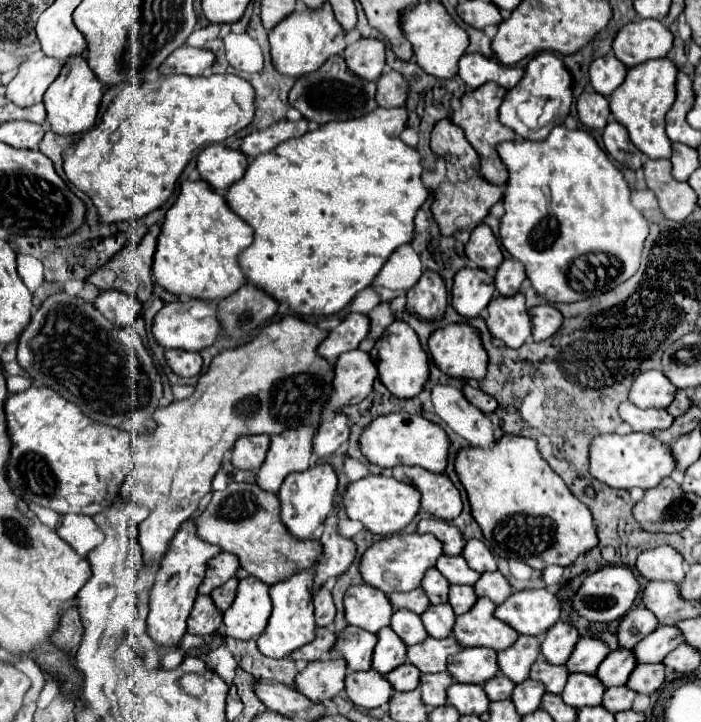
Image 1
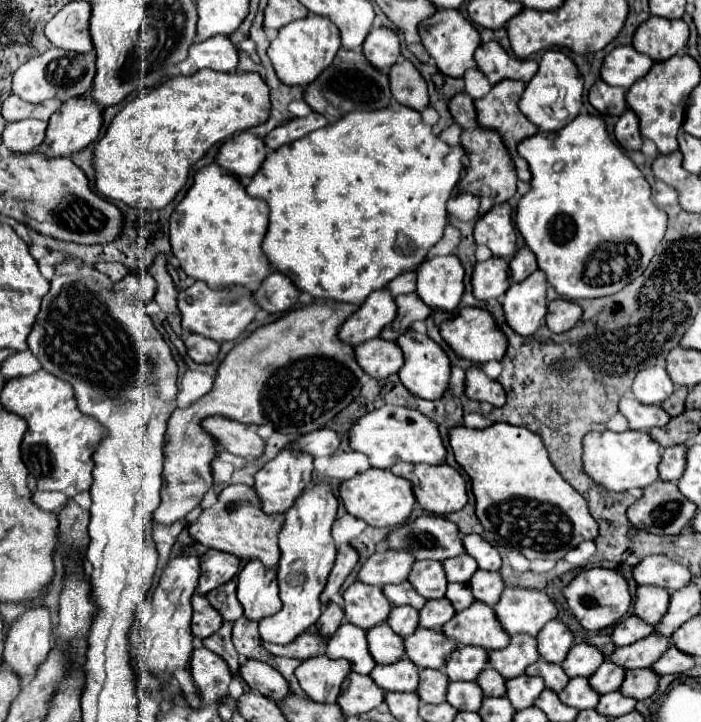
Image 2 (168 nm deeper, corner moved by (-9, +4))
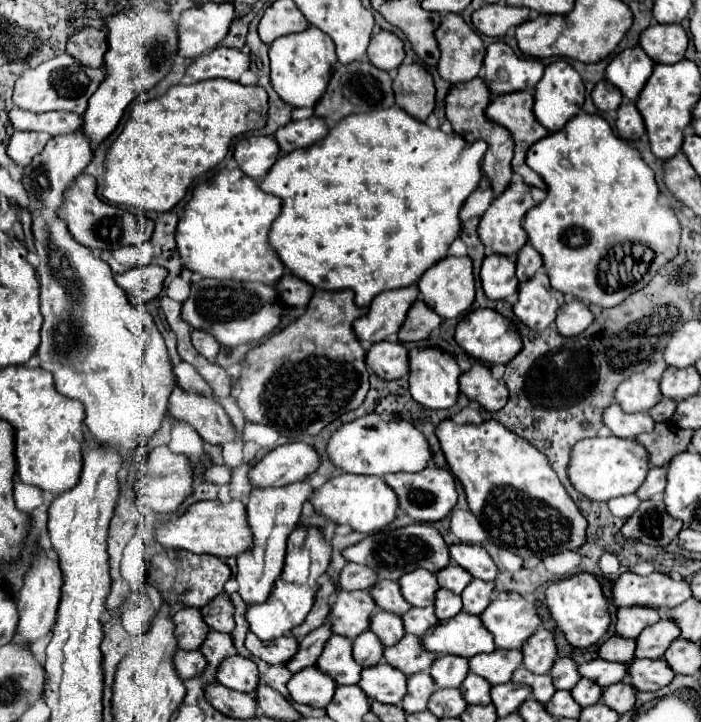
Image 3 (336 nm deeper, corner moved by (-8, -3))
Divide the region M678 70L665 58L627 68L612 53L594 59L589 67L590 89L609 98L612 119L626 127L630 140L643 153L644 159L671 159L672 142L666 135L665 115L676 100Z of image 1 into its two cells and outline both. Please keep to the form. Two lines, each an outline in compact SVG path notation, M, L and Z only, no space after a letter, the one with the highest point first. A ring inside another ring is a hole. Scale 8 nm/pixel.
M614 54L599 56L589 67L589 86L591 90L609 98L609 95L623 84L627 76L627 66L618 61Z
M665 58L652 59L643 64L635 65L632 68L627 68L627 76L623 84L609 95L609 107L612 119L618 121L623 127L626 127L630 140L643 153L644 159L671 159L672 142L668 138L668 135L666 135L665 115L670 110L670 106L672 106L674 100L676 100L675 83L678 70L670 59Z

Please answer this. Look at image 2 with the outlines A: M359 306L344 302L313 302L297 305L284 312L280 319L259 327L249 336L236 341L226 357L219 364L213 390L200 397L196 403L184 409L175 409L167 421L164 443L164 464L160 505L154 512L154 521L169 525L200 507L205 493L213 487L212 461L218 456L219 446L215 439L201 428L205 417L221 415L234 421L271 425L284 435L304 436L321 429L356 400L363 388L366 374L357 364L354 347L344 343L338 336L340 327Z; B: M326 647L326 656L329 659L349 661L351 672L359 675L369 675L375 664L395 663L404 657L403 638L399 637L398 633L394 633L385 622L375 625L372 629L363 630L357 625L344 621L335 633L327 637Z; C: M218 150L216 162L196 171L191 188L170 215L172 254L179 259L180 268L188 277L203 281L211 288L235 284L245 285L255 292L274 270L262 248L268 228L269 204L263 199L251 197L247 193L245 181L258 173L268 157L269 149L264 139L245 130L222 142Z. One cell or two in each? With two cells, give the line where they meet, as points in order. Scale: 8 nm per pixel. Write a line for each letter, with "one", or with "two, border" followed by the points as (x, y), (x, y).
A: one
B: two, border (366, 630), (365, 637), (368, 652), (376, 663)
C: two, border (215, 162), (230, 172), (244, 181)

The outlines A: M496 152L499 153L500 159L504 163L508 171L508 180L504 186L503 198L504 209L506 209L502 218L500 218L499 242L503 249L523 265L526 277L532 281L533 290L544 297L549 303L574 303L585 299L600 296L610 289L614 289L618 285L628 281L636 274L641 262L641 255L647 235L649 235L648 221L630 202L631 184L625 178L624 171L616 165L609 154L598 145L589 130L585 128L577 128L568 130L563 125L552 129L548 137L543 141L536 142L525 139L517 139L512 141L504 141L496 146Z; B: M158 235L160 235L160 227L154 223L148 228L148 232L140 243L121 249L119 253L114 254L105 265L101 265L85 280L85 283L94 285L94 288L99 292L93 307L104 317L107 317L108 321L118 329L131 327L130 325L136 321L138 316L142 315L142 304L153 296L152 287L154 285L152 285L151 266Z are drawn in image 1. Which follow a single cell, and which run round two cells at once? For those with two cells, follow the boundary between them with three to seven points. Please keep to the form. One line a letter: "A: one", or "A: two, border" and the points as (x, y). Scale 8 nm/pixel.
A: one
B: two, border (99, 292), (108, 289), (124, 290), (134, 296), (141, 304)

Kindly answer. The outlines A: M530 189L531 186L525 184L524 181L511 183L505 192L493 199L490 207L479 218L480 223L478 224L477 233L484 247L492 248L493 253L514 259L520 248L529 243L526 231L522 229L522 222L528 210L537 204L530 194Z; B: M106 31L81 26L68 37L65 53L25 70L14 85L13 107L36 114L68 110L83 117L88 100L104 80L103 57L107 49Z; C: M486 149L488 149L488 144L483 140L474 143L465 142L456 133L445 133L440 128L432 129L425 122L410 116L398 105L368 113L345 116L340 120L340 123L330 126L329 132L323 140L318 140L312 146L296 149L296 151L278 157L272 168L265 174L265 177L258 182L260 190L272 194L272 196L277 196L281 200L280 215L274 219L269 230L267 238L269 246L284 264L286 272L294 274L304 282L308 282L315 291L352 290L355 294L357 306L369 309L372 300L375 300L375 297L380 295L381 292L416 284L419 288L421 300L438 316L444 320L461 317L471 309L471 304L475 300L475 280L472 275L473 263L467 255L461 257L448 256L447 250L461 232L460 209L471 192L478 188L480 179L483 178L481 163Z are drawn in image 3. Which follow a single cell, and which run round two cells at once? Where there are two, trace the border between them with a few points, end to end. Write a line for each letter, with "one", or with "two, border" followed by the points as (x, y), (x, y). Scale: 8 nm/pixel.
A: one
B: two, border (65, 53), (69, 53), (83, 65), (100, 67), (102, 69)
C: two, border (446, 254), (442, 259), (436, 261), (417, 280), (417, 283)

